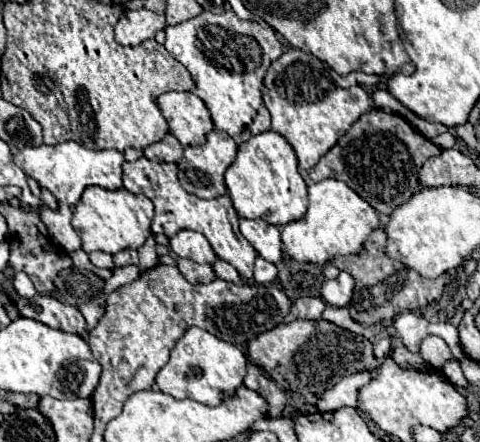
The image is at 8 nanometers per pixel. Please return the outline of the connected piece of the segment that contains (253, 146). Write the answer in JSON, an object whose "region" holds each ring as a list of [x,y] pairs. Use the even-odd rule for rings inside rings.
{"region":[[[268,130],[238,146],[238,156],[226,170],[228,194],[240,218],[262,218],[274,226],[300,220],[308,210],[308,186],[298,172],[298,158],[290,142]]]}

